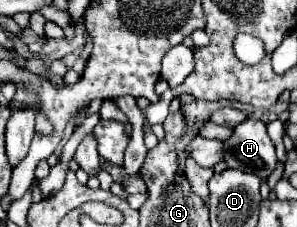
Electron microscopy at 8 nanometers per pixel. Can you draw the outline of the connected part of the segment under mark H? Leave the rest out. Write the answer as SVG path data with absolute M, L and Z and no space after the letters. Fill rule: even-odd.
M257 119L239 123L225 141L225 163L265 181L277 167L275 145L267 135L267 125Z

